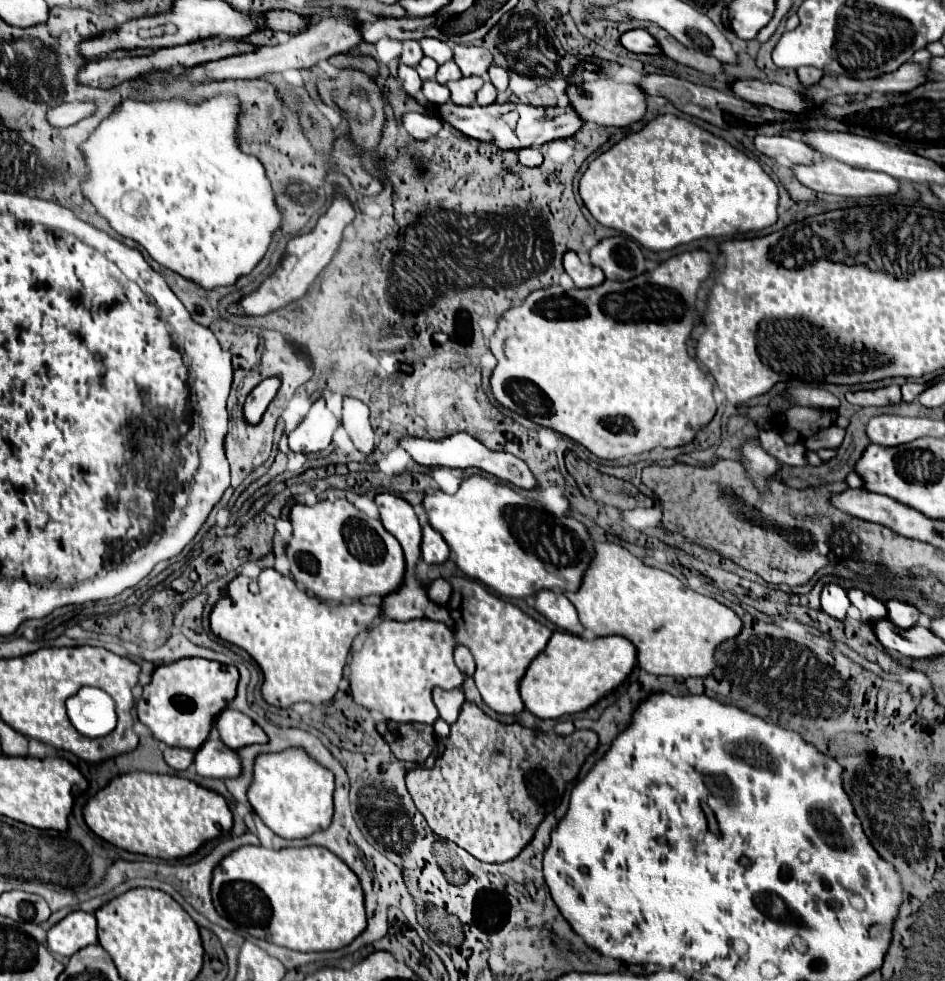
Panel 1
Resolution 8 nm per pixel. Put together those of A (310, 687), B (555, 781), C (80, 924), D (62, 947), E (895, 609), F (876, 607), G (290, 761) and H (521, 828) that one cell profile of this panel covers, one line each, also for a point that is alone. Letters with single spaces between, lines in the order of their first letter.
A
B H
C D
E
F
G

